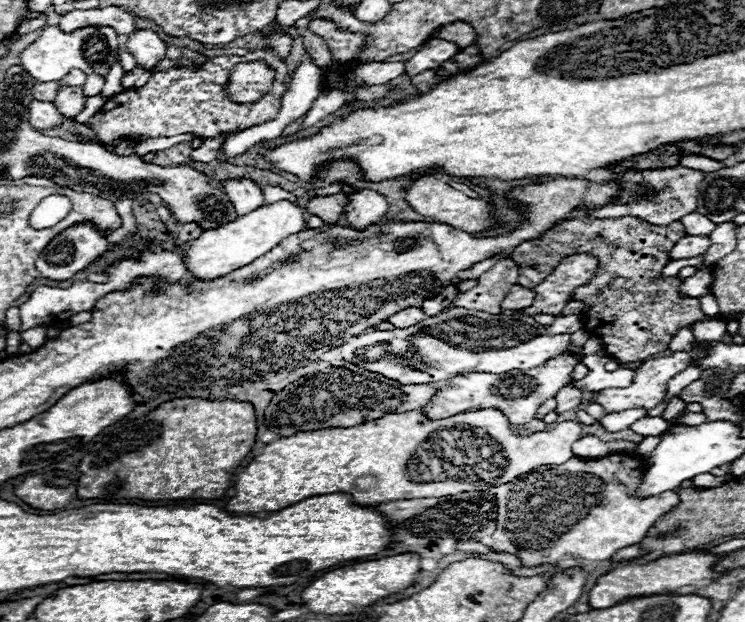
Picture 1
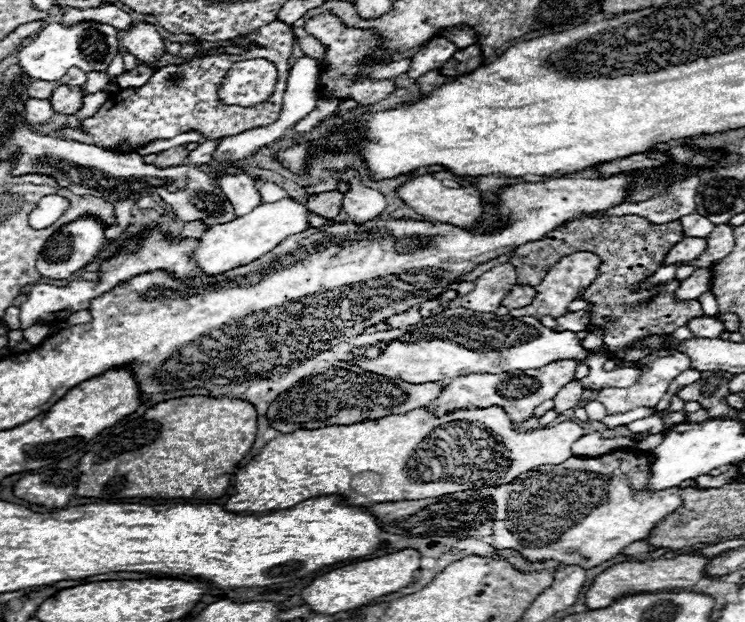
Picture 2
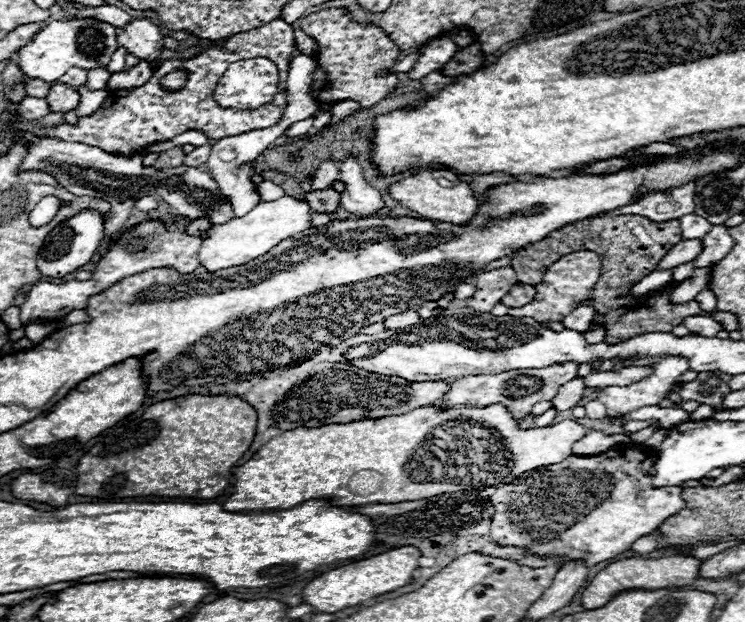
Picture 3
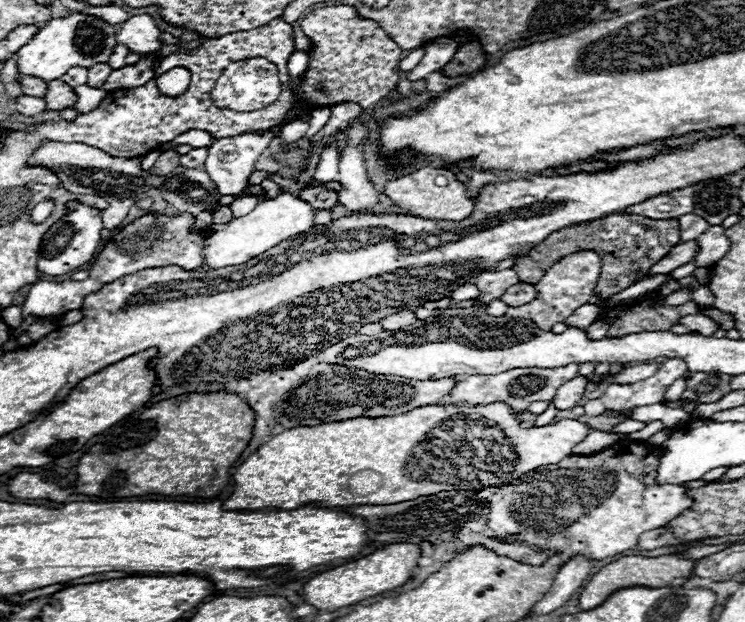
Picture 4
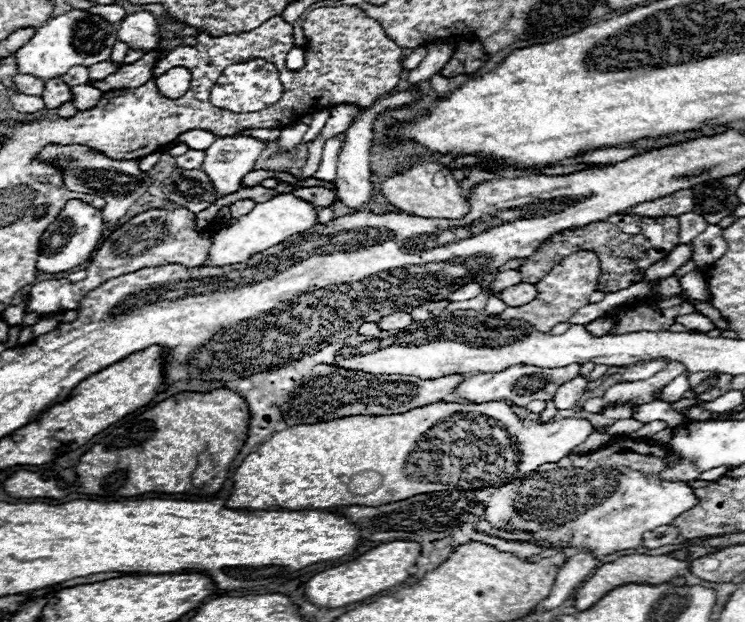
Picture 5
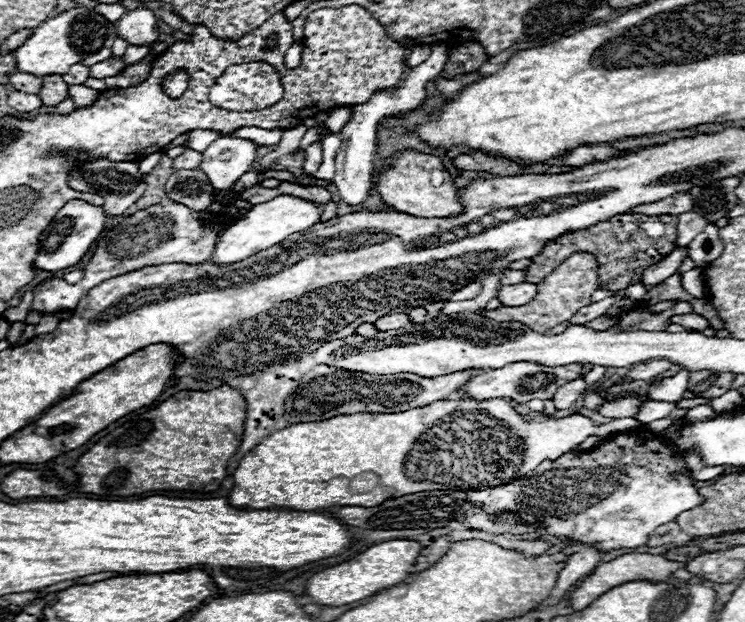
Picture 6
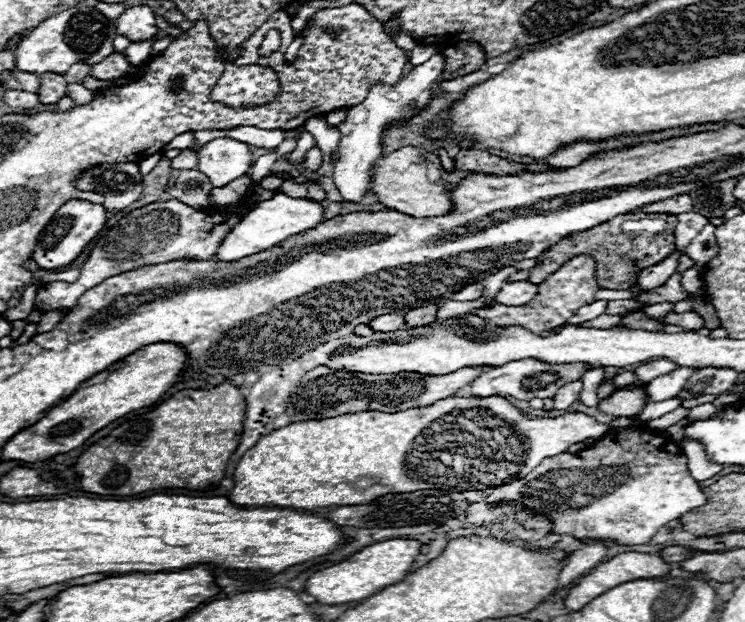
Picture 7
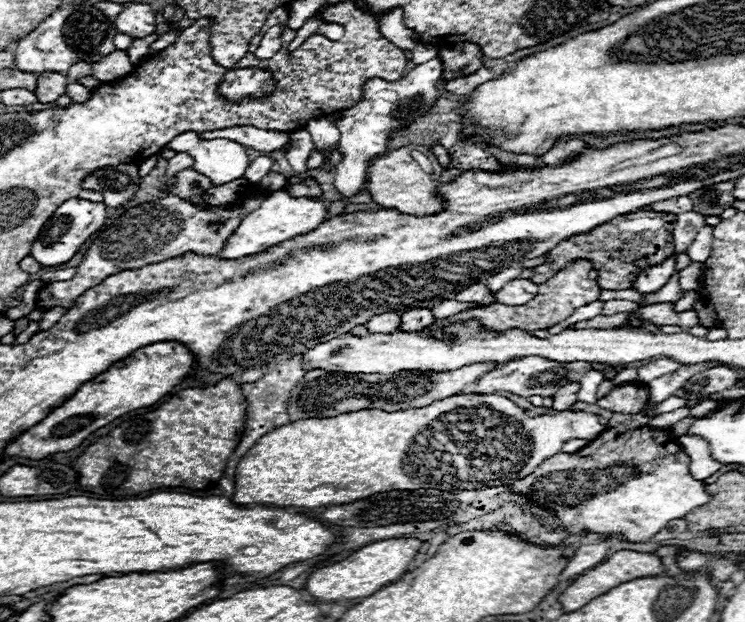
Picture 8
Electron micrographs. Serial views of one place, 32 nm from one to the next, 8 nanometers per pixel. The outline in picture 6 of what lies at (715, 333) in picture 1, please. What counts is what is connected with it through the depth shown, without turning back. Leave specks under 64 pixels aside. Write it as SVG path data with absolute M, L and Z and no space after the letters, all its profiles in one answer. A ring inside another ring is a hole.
M690 312L690 314L676 314L676 316L670 318L670 324L680 324L686 330L706 330L708 328L706 318L702 318L700 314L694 314L694 312Z

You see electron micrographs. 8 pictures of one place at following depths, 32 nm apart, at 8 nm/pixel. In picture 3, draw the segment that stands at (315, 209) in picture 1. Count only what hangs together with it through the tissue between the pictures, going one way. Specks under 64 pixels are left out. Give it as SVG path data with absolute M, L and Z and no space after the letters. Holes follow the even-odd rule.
M314 190L304 192L304 200L314 212L334 212L340 206L340 194L336 190Z

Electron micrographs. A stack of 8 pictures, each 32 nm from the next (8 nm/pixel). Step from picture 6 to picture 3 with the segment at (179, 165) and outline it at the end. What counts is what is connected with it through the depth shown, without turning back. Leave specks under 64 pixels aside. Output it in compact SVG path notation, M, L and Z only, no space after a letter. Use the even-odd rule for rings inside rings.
M206 144L206 146L194 148L192 152L188 152L188 154L184 156L182 164L184 164L184 166L190 166L190 168L198 168L198 166L202 166L202 164L208 160L210 148L212 148L212 144Z

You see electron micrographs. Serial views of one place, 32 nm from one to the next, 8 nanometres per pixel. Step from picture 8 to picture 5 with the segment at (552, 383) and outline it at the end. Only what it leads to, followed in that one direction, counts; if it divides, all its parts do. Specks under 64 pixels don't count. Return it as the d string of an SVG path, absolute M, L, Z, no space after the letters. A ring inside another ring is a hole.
M510 366L502 372L490 372L490 374L476 374L468 376L458 388L456 398L458 400L470 400L476 404L490 402L490 400L506 400L516 406L526 406L532 400L552 400L556 394L556 388L564 382L580 376L580 366L562 366L562 368L538 368L538 366Z

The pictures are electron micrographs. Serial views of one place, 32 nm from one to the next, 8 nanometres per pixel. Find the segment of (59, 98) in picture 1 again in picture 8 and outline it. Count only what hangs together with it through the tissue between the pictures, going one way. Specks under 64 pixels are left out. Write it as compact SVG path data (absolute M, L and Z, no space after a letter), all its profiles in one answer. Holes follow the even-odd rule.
M38 74L36 76L36 98L38 102L54 102L58 100L64 92L66 92L66 86L68 86L68 80L66 76L62 74Z

